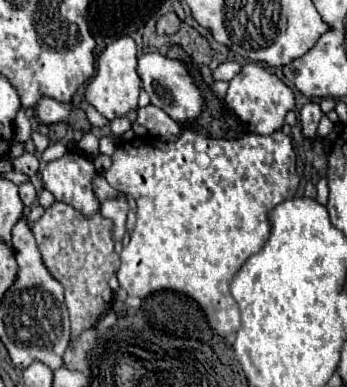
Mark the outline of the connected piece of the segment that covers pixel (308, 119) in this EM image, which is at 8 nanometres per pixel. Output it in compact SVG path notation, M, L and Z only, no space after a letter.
M307 102L301 112L299 112L299 120L301 120L301 126L303 126L303 134L309 136L309 138L315 138L317 134L317 124L319 124L319 118L323 116L321 108L317 102Z

